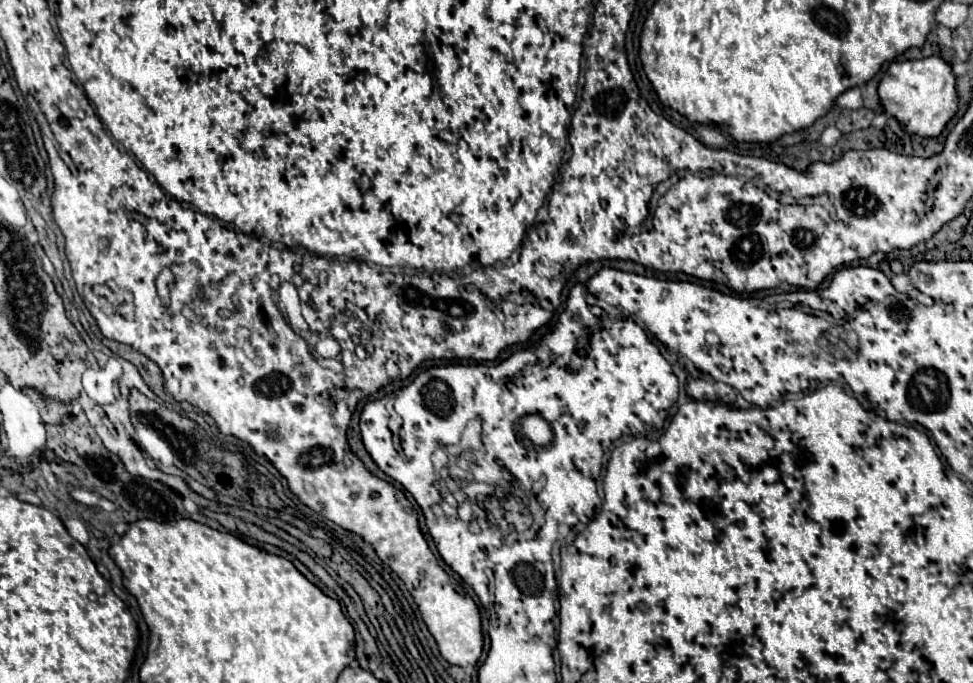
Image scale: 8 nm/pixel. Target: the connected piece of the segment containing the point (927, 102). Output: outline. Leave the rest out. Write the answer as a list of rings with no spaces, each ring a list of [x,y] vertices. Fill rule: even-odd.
[[[937,55],[913,61],[893,61],[879,81],[877,93],[881,109],[895,117],[905,131],[921,137],[937,137],[957,111],[955,75],[951,65]]]

